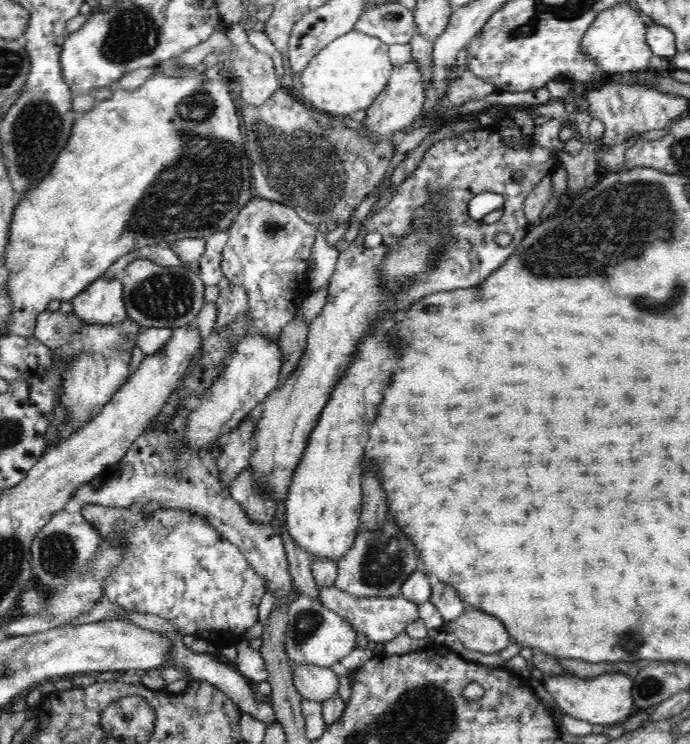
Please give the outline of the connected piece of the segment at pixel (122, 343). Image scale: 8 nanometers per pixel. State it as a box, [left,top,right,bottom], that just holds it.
[36,310,140,444]

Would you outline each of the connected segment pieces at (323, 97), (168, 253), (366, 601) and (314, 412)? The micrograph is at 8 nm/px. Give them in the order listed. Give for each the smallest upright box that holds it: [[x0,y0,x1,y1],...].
[[302,32,394,116],[104,230,228,286],[318,586,420,644],[250,126,558,500]]

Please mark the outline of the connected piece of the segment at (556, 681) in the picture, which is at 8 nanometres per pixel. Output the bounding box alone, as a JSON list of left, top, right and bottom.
[542,672,634,726]

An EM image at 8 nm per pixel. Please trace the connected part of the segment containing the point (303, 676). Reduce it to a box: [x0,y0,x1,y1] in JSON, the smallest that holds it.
[290,662,338,702]

